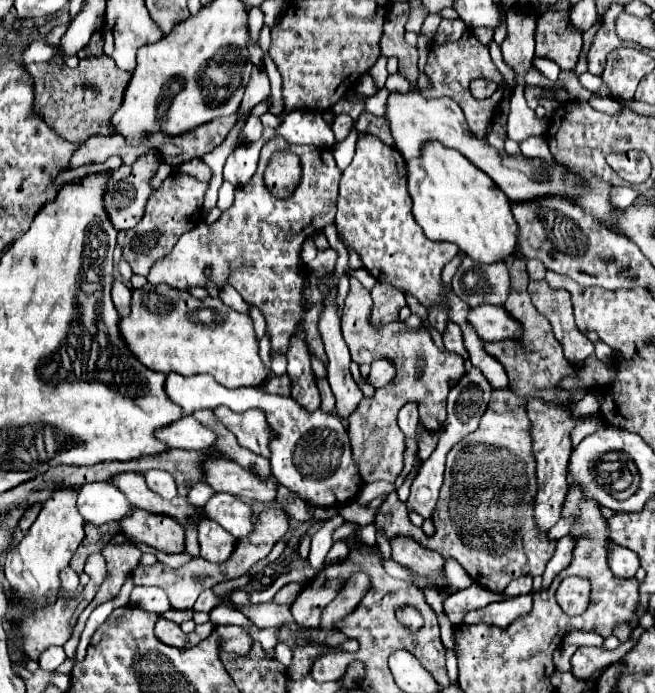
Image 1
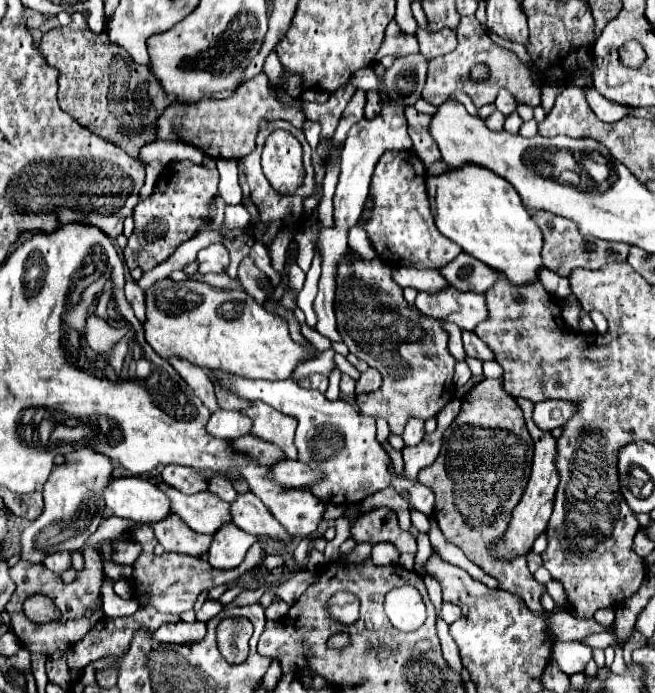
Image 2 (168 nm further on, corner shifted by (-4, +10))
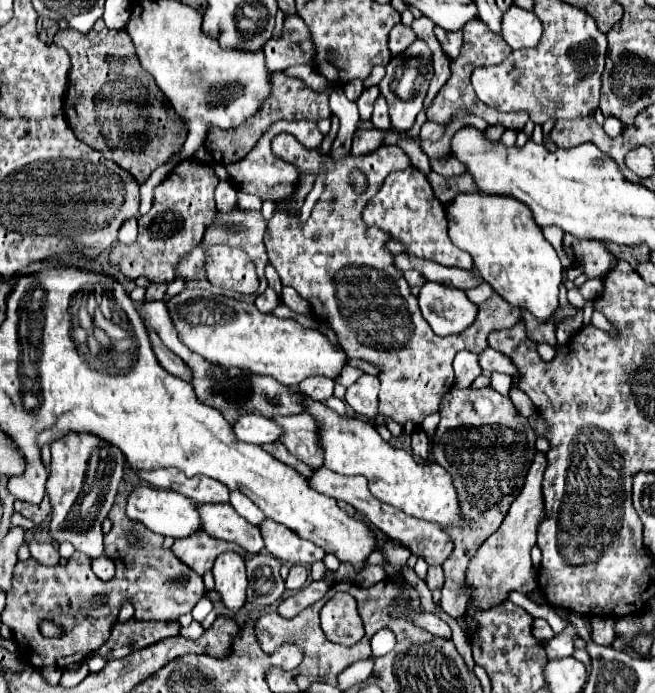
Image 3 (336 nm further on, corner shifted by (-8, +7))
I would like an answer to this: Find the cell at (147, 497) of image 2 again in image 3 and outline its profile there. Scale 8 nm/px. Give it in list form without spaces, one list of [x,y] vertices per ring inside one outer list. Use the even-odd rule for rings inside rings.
[[[135,487],[135,491],[129,495],[127,499],[127,515],[135,521],[145,523],[147,529],[165,535],[165,537],[173,537],[173,539],[181,539],[181,537],[191,537],[193,533],[203,529],[203,521],[199,515],[199,505],[185,497],[179,495],[175,491],[165,491],[165,489],[153,489],[153,487]]]

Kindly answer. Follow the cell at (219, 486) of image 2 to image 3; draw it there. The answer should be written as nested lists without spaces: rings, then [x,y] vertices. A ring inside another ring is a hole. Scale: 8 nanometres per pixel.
[[[233,491],[233,493],[231,493],[231,505],[233,505],[235,511],[237,511],[241,517],[245,517],[251,525],[259,525],[259,523],[263,523],[263,521],[267,519],[265,513],[259,511],[257,505],[255,505],[251,499],[247,499],[241,491]]]

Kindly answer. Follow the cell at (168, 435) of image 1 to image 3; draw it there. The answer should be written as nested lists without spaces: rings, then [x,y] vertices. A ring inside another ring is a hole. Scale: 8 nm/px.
[[[247,415],[233,425],[233,433],[241,441],[265,445],[265,443],[277,443],[283,435],[283,429],[273,419],[259,417],[259,415]]]

